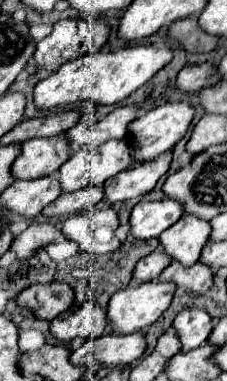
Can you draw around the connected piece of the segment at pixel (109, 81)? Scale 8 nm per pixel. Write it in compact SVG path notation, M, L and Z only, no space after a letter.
M167 42L141 44L133 48L119 48L113 52L89 52L73 62L65 62L57 72L49 78L41 80L35 86L35 104L41 110L67 106L79 100L95 100L99 104L117 104L127 98L131 92L141 88L149 78L153 78L165 64L173 58L173 50Z

